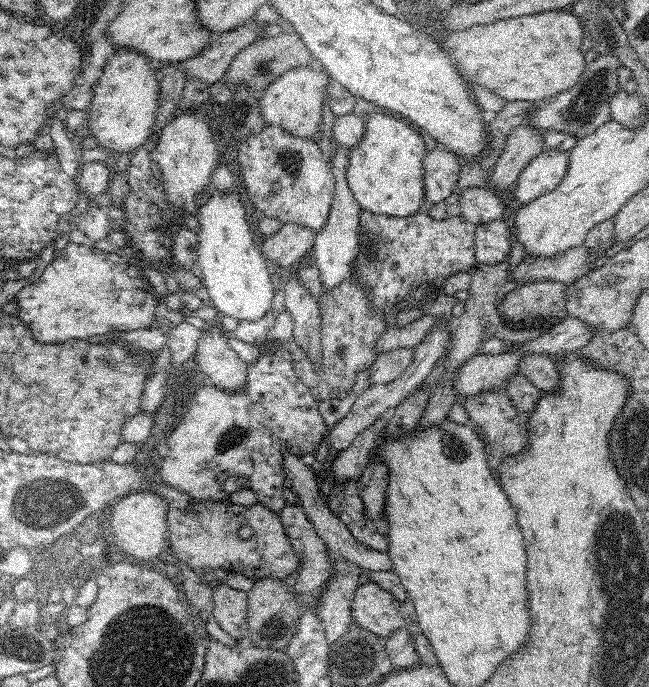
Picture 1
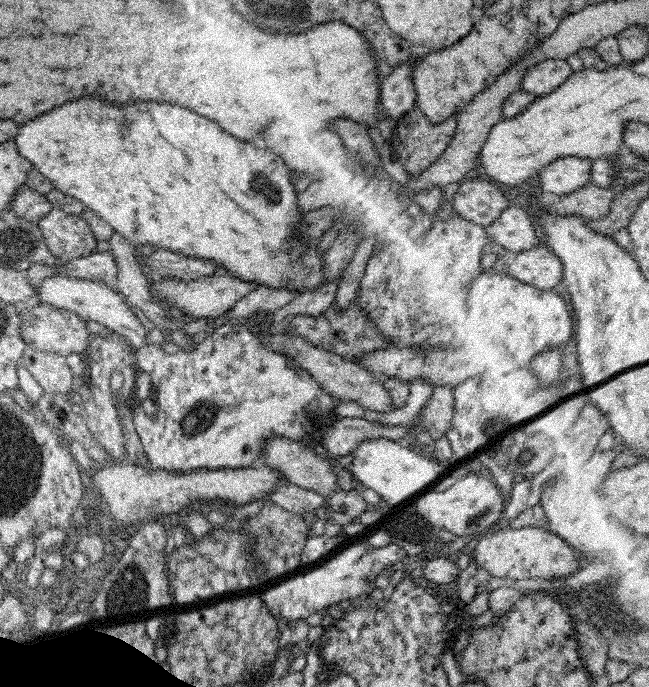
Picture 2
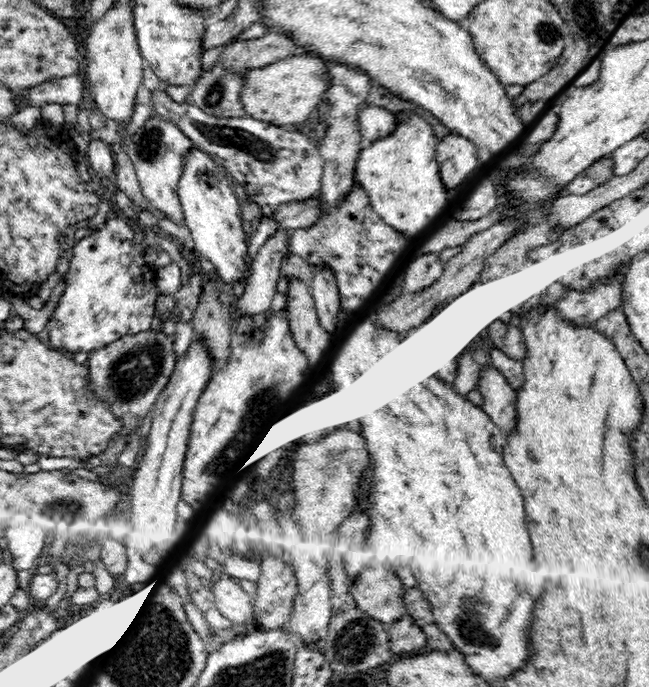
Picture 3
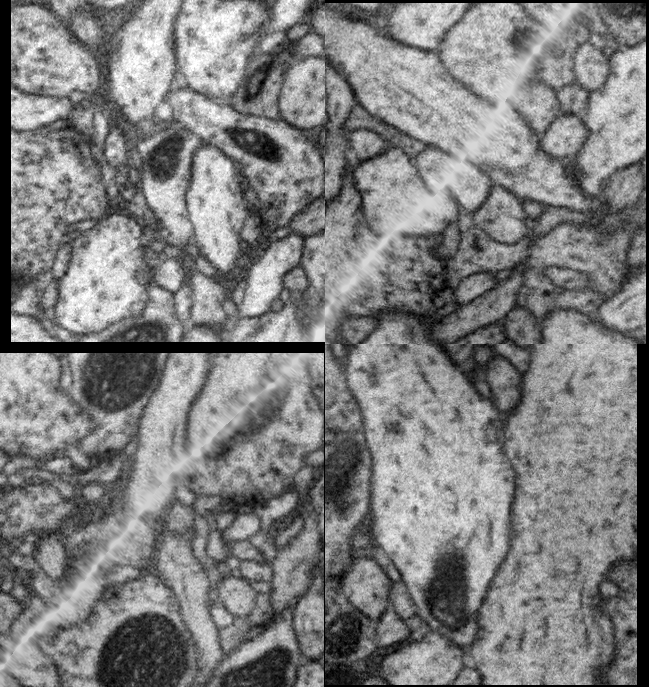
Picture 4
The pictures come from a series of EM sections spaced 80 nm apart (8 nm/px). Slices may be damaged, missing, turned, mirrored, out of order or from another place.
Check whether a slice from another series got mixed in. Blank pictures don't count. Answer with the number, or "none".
none

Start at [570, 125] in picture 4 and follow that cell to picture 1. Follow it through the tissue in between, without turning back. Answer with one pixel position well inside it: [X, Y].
[543, 174]

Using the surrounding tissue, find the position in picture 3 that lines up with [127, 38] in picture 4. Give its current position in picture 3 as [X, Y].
[100, 22]

